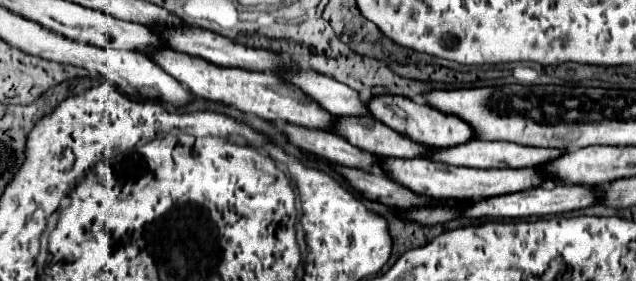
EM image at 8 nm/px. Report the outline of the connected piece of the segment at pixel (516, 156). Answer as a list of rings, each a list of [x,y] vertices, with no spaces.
[[[469,141],[467,145],[457,145],[449,149],[435,149],[431,155],[431,161],[441,161],[449,165],[461,165],[461,167],[479,167],[479,169],[519,169],[519,167],[535,167],[543,165],[547,161],[555,161],[559,153],[565,153],[563,149],[543,149],[543,147],[529,147],[529,145],[517,145],[517,143],[507,143],[507,141]]]

